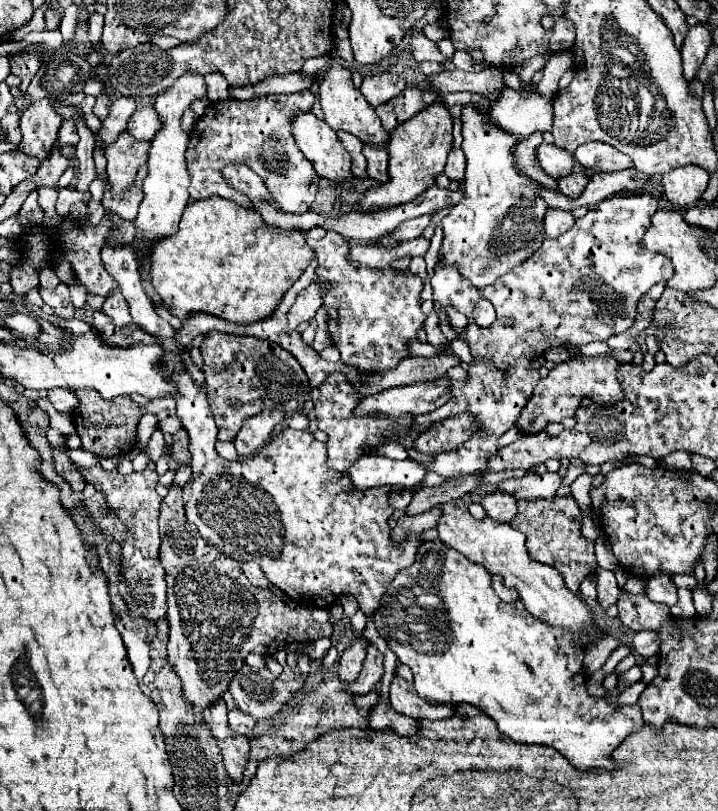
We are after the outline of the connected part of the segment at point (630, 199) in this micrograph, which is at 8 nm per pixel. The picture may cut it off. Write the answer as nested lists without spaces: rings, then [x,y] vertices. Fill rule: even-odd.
[[[617,195],[605,199],[597,203],[597,207],[591,207],[585,217],[577,219],[567,233],[557,239],[545,239],[529,259],[485,289],[473,287],[469,279],[457,271],[457,265],[437,265],[431,277],[435,313],[447,313],[447,305],[453,305],[469,317],[469,325],[457,335],[469,345],[473,361],[469,363],[465,381],[451,381],[451,397],[441,409],[415,417],[405,437],[395,431],[389,441],[401,443],[413,461],[443,477],[457,479],[461,475],[481,473],[485,463],[497,453],[497,439],[513,427],[521,407],[541,379],[533,361],[551,347],[607,341],[627,331],[637,317],[639,299],[655,283],[675,275],[667,255],[653,253],[643,245],[643,233],[655,209],[657,199],[651,195]],[[479,297],[487,297],[497,309],[497,319],[489,327],[479,327],[471,317]],[[463,411],[477,415],[481,423],[481,431],[473,435],[465,447],[435,457],[411,451],[411,441],[429,423]]]

